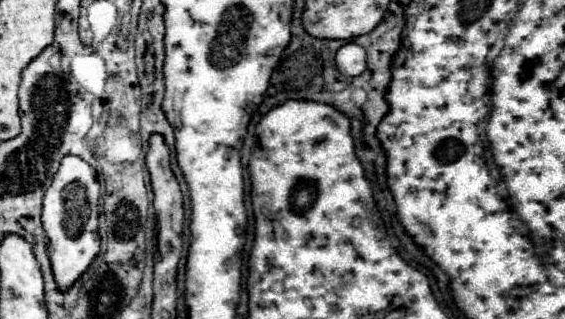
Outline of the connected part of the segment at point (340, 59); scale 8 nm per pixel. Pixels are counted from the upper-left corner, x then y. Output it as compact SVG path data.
M347 43L337 51L335 61L337 61L337 69L343 75L357 77L365 69L365 49L357 43Z

